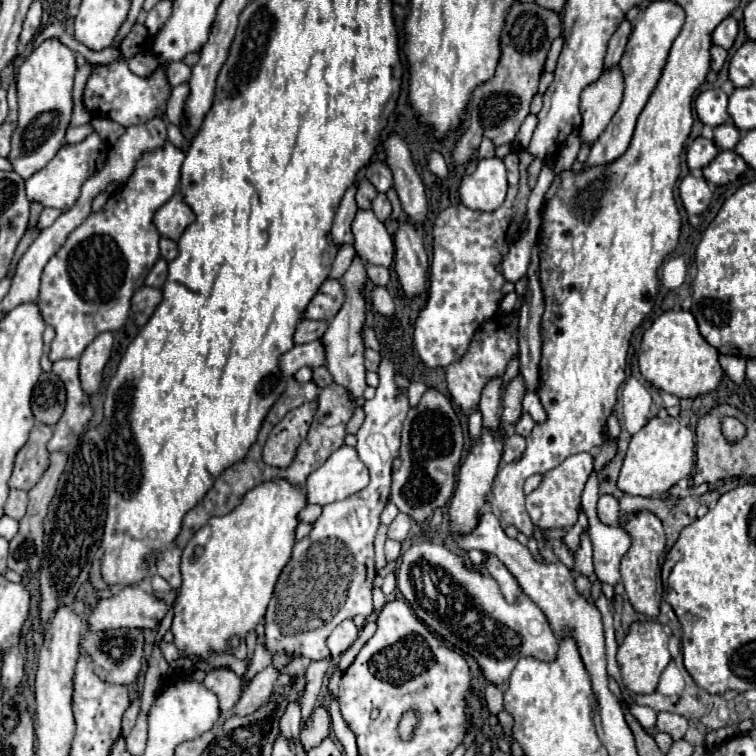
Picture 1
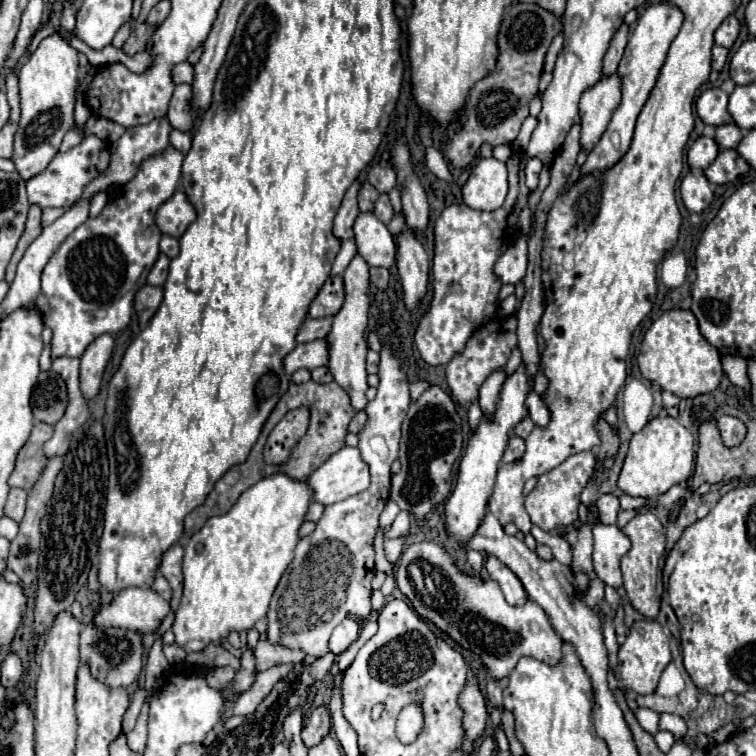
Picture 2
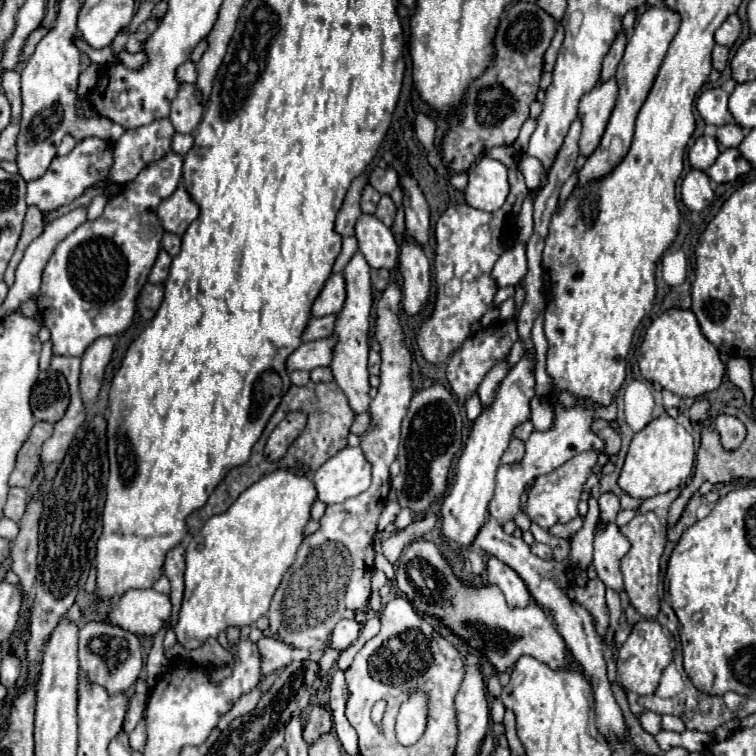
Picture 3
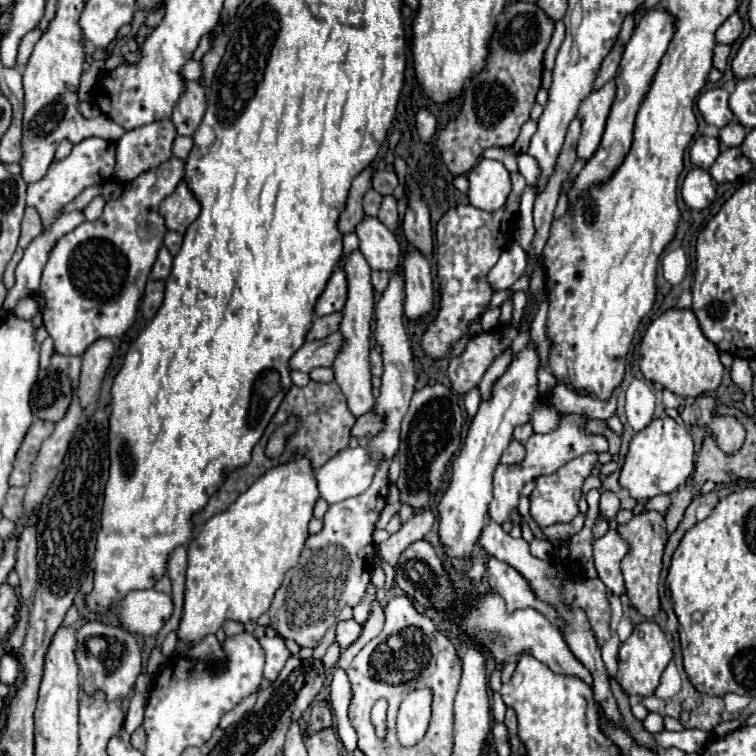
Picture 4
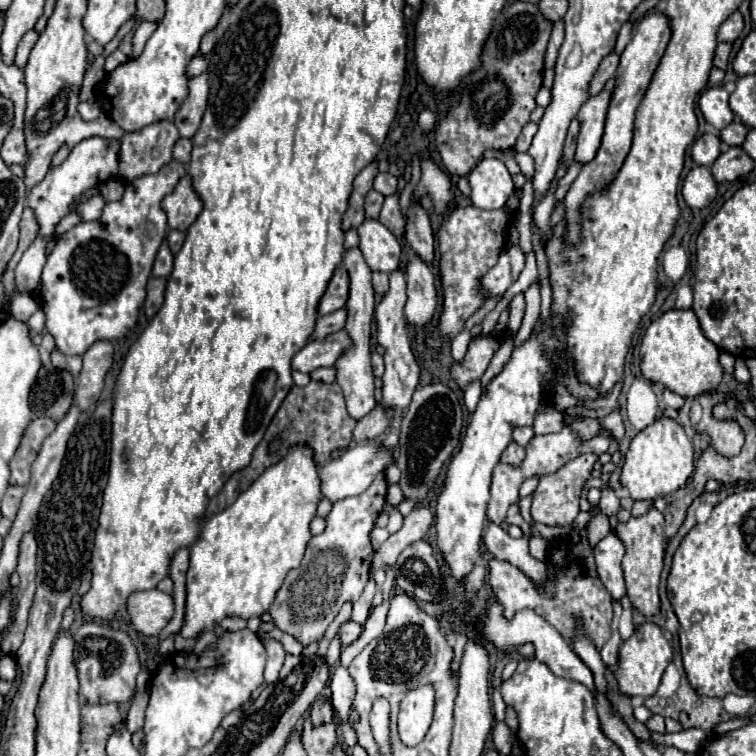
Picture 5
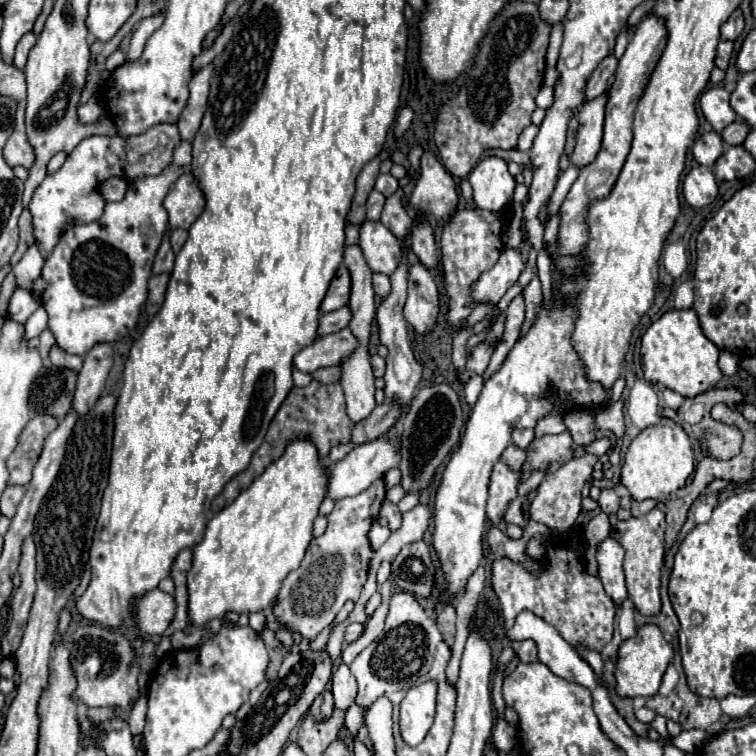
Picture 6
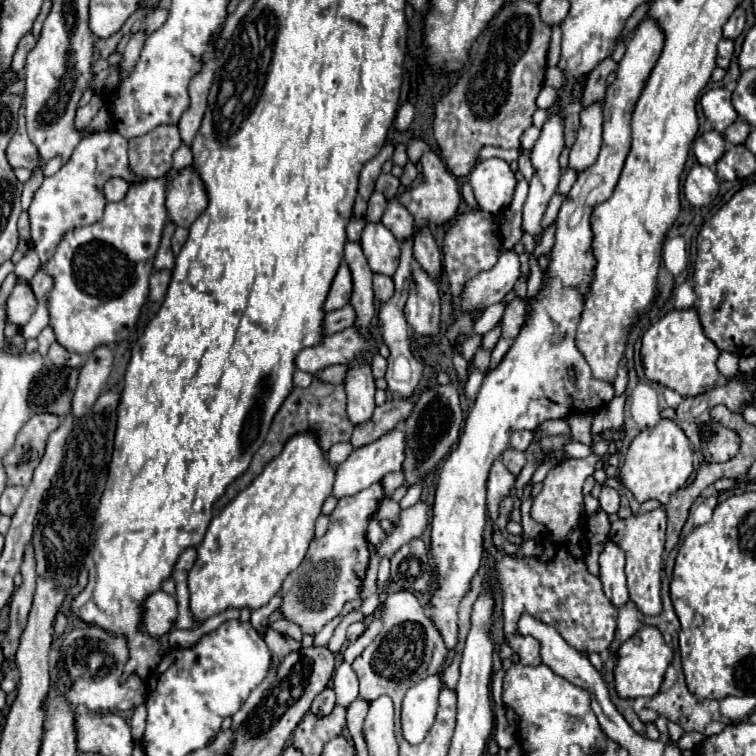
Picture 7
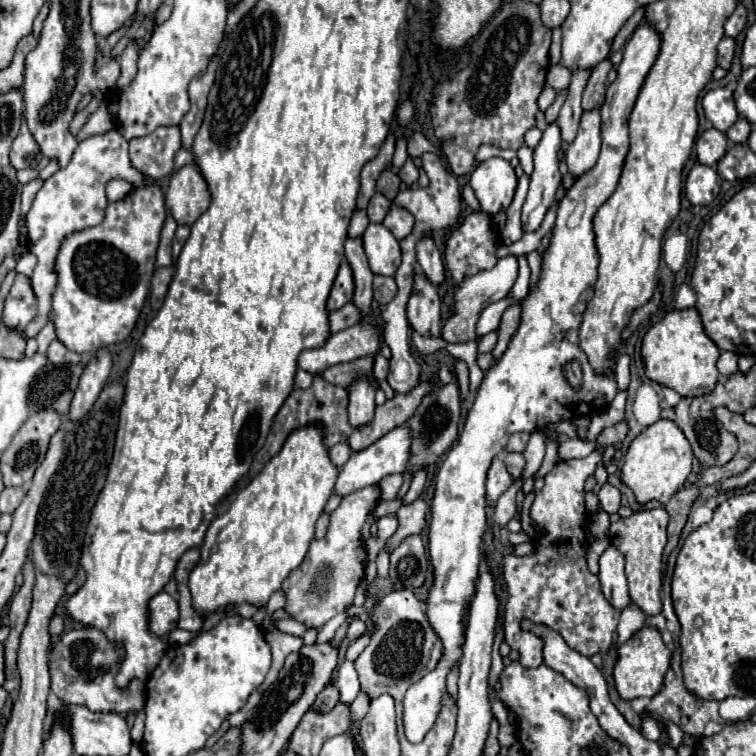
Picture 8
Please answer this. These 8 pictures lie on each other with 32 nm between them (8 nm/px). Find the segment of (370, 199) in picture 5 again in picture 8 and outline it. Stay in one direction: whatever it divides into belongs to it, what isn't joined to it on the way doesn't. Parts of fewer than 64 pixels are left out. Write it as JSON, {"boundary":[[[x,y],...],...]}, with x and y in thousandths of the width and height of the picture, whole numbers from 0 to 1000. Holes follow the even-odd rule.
{"boundary":[[[495,257],[492,265],[489,265],[489,270],[487,270],[487,275],[484,275],[487,291],[489,294],[505,294],[508,286],[511,286],[511,280],[513,280],[513,275],[516,275],[516,265],[508,262],[505,257]]]}

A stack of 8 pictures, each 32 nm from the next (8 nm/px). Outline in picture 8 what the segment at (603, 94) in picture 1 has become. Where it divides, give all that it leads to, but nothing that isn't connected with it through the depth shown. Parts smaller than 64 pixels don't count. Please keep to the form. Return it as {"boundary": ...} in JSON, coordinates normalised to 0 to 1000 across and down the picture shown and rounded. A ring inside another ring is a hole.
{"boundary":[[[794,143],[770,148],[770,161],[762,185],[751,193],[749,217],[751,225],[765,235],[767,230],[778,228],[791,212],[794,204]]]}

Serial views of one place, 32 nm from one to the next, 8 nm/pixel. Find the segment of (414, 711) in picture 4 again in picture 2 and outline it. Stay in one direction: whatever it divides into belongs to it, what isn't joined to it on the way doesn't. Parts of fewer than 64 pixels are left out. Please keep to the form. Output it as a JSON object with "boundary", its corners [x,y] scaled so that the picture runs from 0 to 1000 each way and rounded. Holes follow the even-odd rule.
{"boundary":[[[540,931],[540,937],[534,937],[526,947],[526,958],[524,958],[524,968],[526,968],[526,976],[534,981],[534,984],[542,984],[545,979],[550,979],[550,974],[556,971],[556,963],[558,963],[558,942],[556,942],[556,934],[553,931]]]}

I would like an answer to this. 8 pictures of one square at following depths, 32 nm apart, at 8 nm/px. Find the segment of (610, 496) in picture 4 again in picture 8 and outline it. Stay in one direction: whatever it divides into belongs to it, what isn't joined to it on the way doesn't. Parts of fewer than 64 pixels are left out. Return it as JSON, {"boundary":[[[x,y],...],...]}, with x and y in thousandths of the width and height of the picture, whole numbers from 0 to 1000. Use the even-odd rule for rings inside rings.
{"boundary":[[[807,640],[796,643],[796,648],[791,653],[791,661],[794,661],[796,675],[804,677],[804,680],[817,677],[817,672],[820,672],[820,651],[817,651],[817,646],[812,646]]]}

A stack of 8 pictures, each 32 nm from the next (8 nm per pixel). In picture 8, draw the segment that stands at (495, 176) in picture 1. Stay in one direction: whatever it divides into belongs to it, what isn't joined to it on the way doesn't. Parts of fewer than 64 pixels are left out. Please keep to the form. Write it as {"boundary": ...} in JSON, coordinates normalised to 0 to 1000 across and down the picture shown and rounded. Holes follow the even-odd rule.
{"boundary":[[[664,209],[640,212],[622,230],[622,246],[627,249],[635,275],[651,286],[667,280],[675,272],[683,243],[685,235],[680,222]]]}

